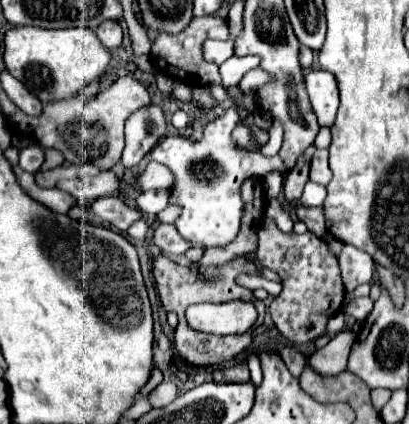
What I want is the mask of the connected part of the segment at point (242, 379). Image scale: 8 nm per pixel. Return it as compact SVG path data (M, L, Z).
M245 363L217 369L217 371L213 371L213 381L215 383L247 383L249 381L249 369Z

